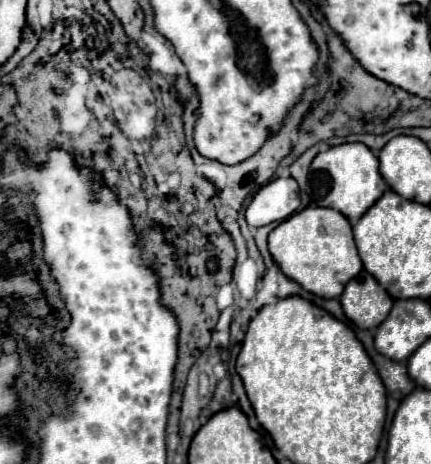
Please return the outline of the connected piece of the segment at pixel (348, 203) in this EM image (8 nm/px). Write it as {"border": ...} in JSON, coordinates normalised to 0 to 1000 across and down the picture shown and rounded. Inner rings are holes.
{"border":[[[796,308],[735,330],[717,360],[717,394],[708,403],[726,442],[773,446],[810,476],[828,476],[898,407],[879,373],[879,347],[865,325],[842,308]]]}

